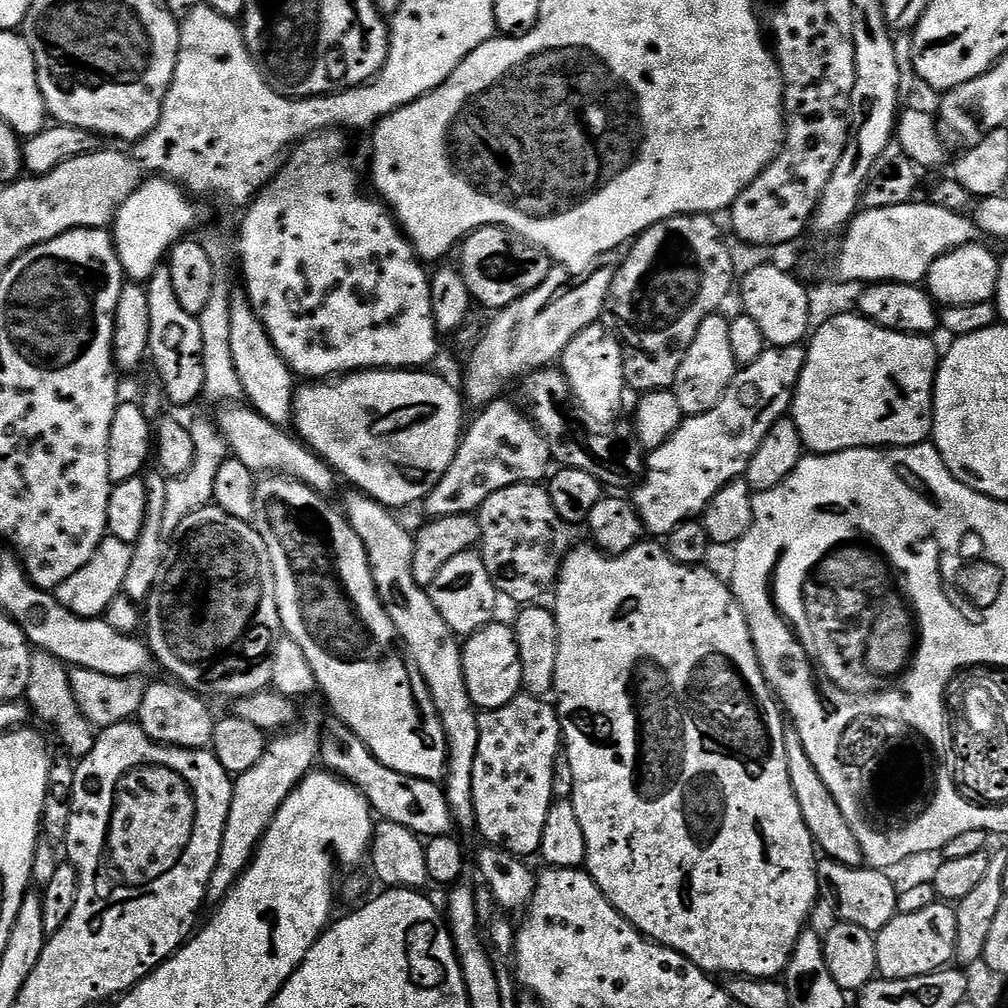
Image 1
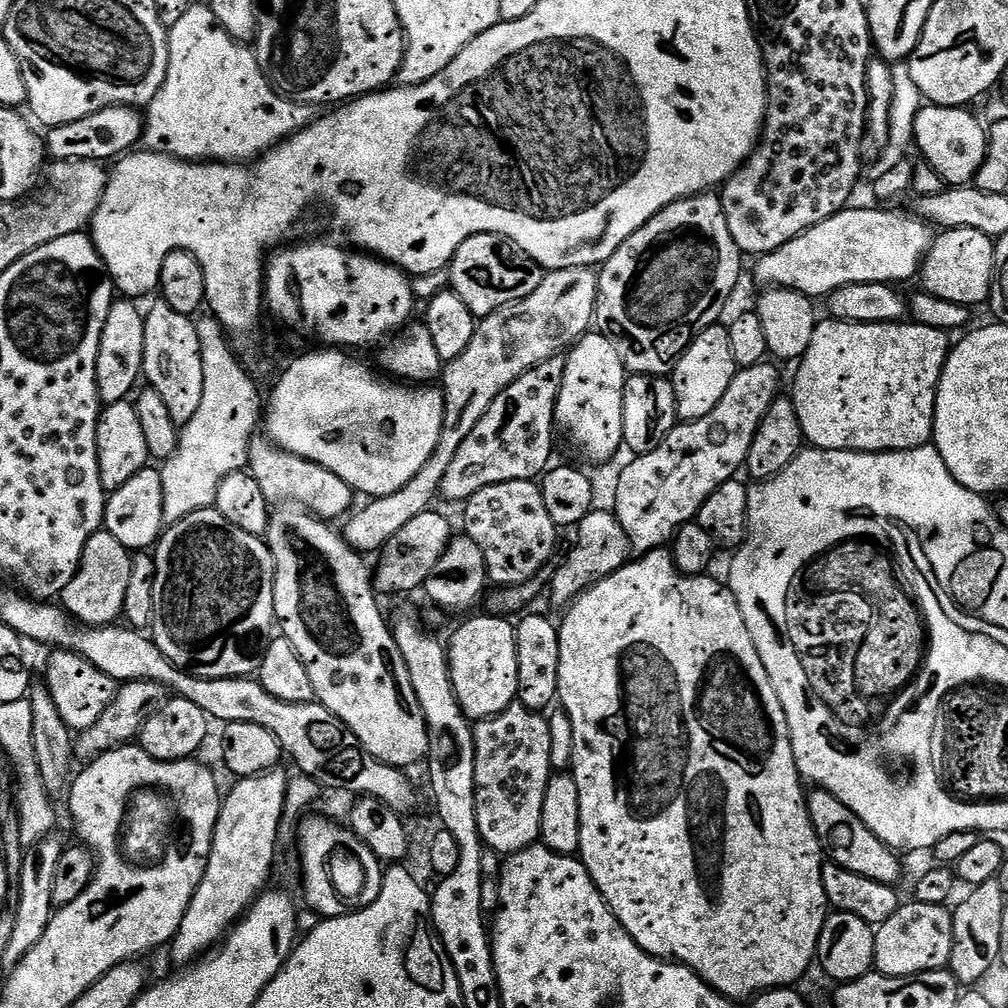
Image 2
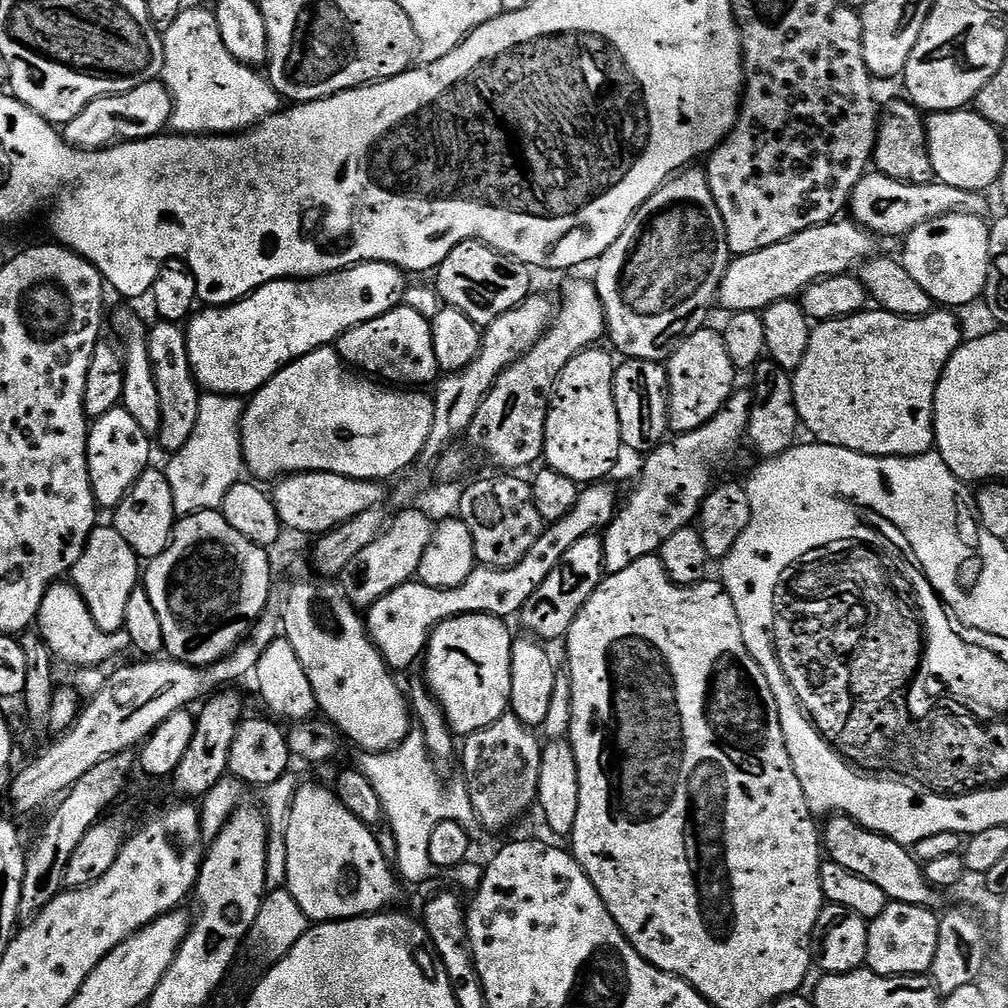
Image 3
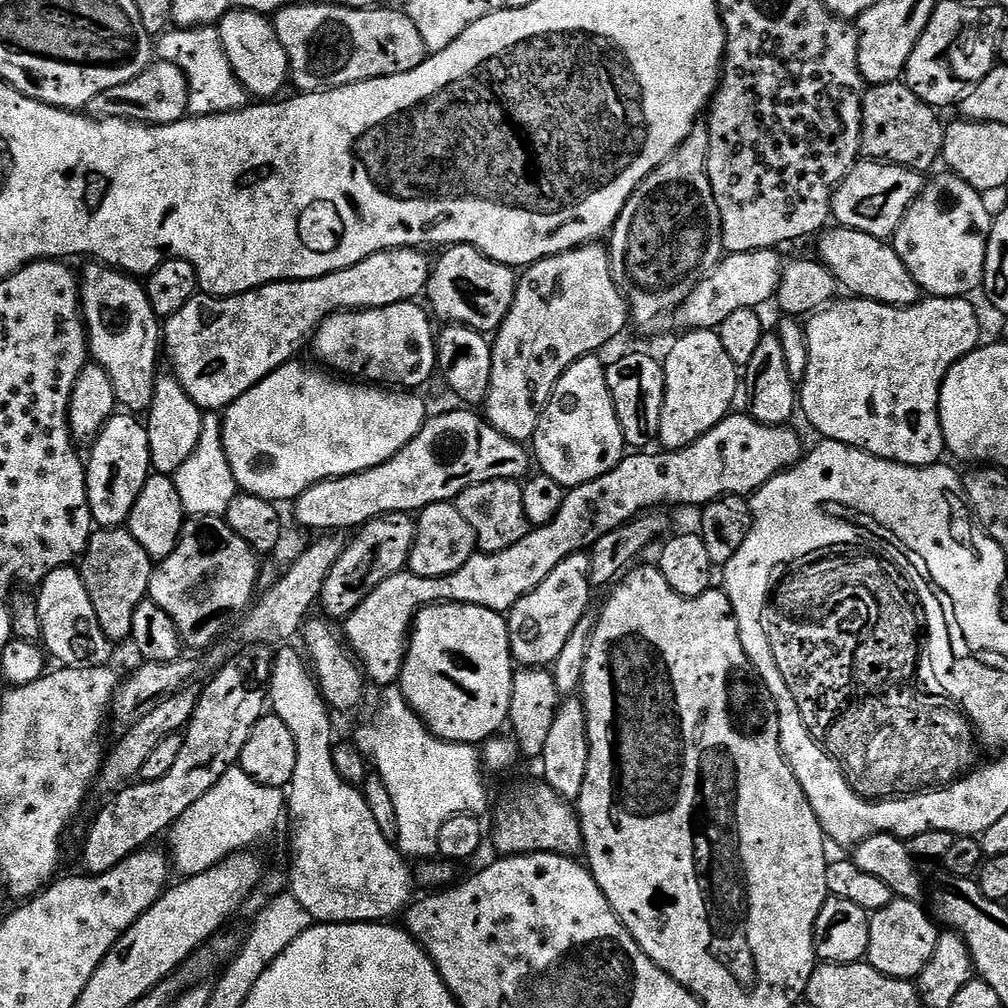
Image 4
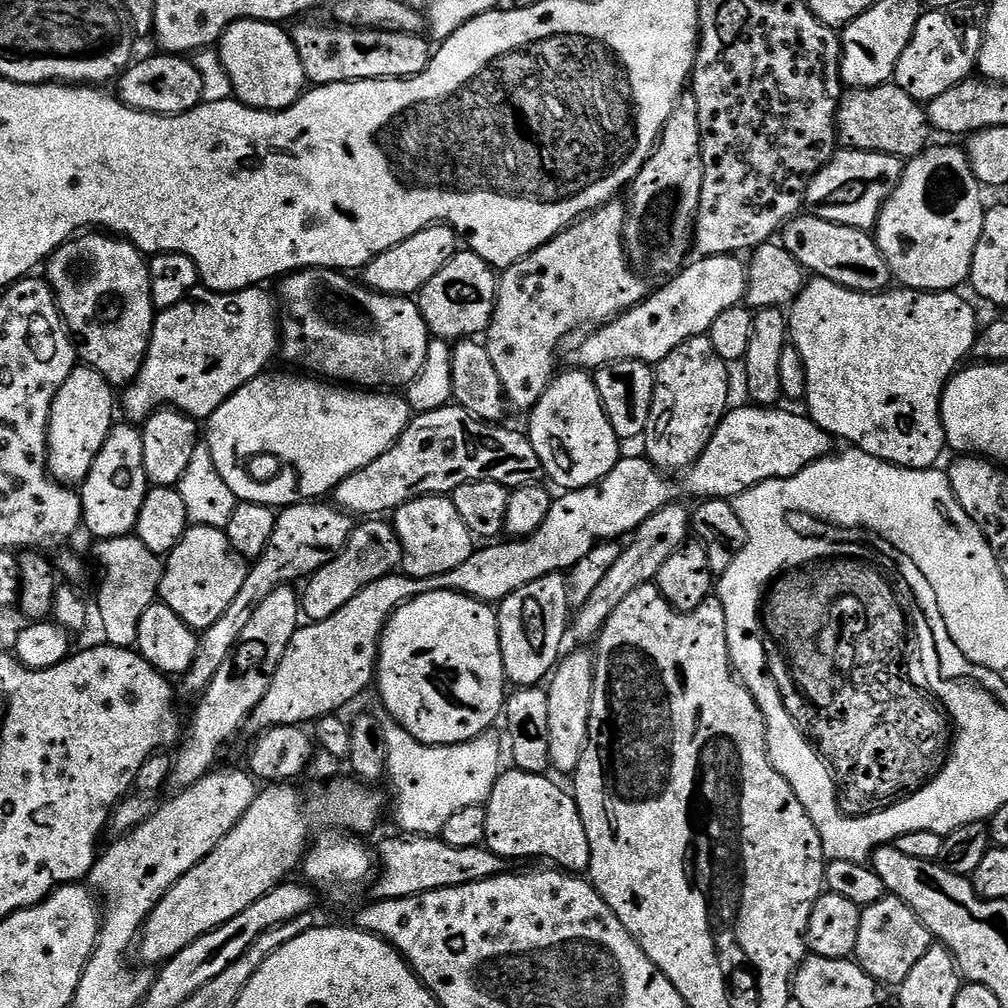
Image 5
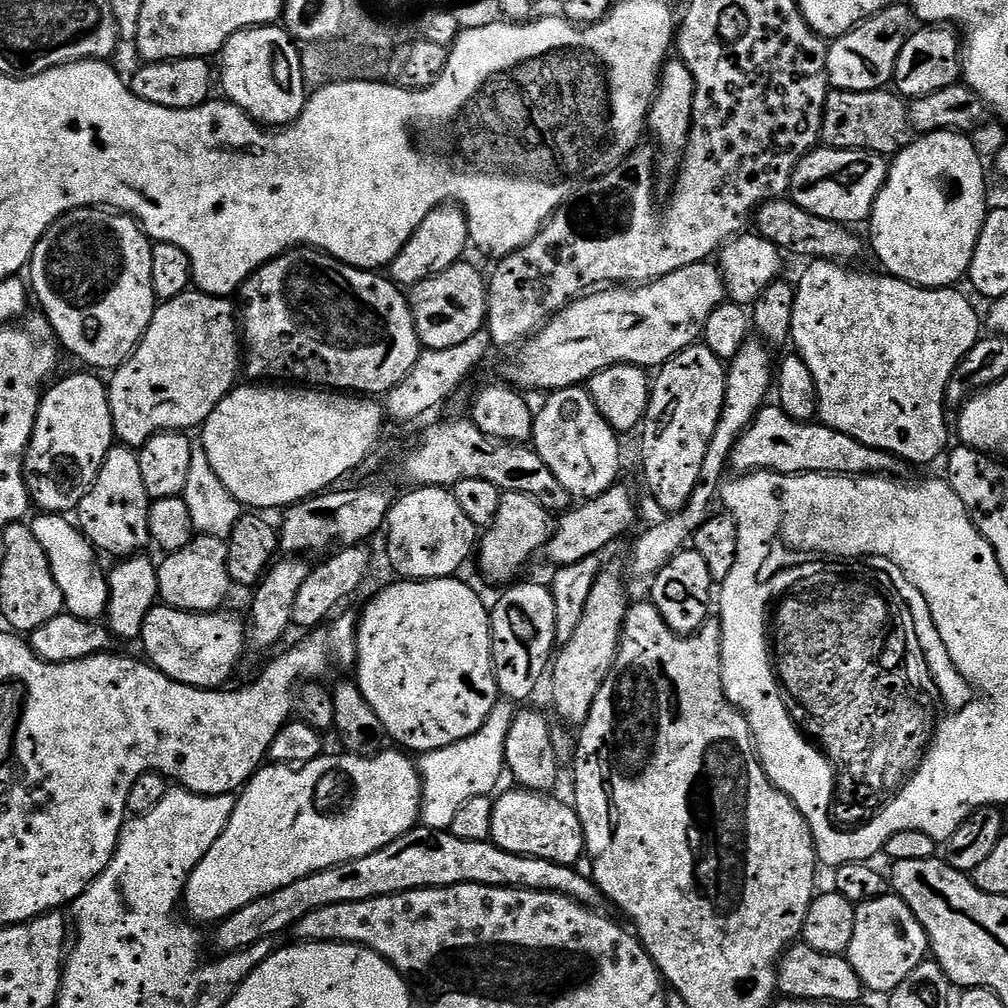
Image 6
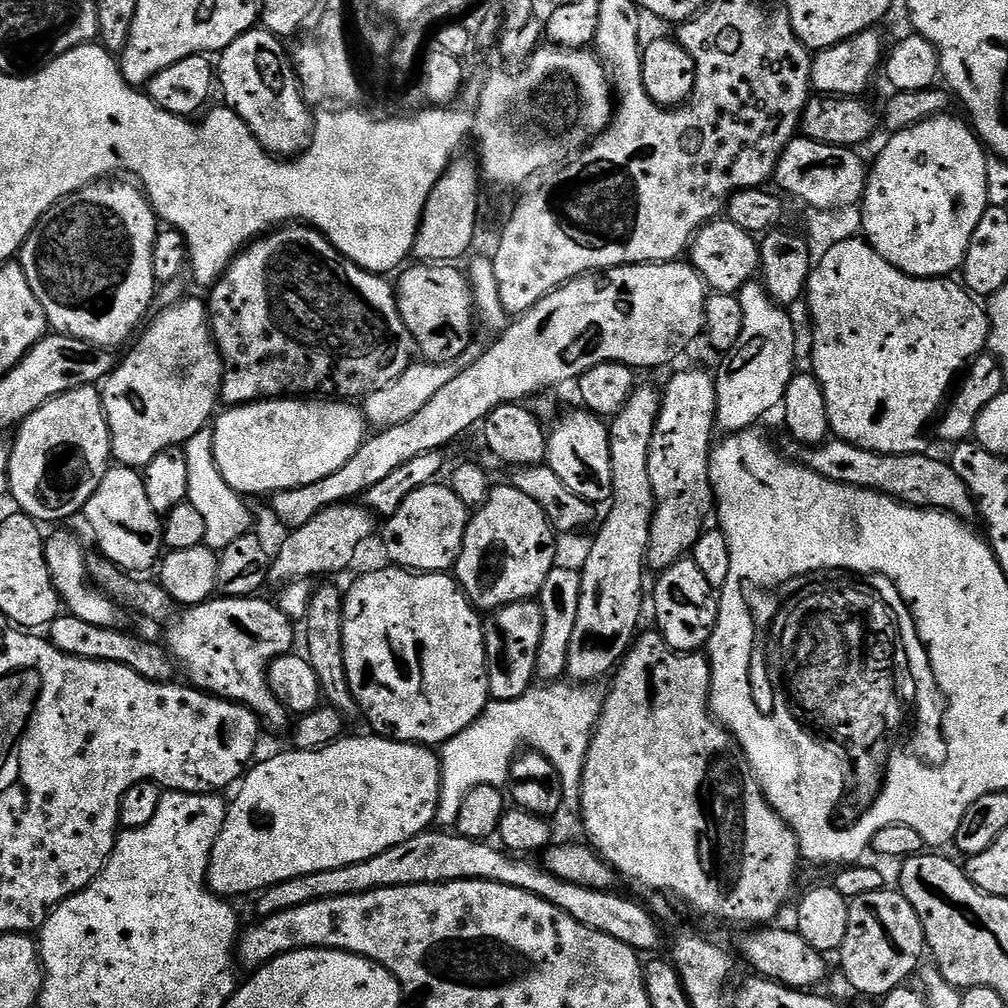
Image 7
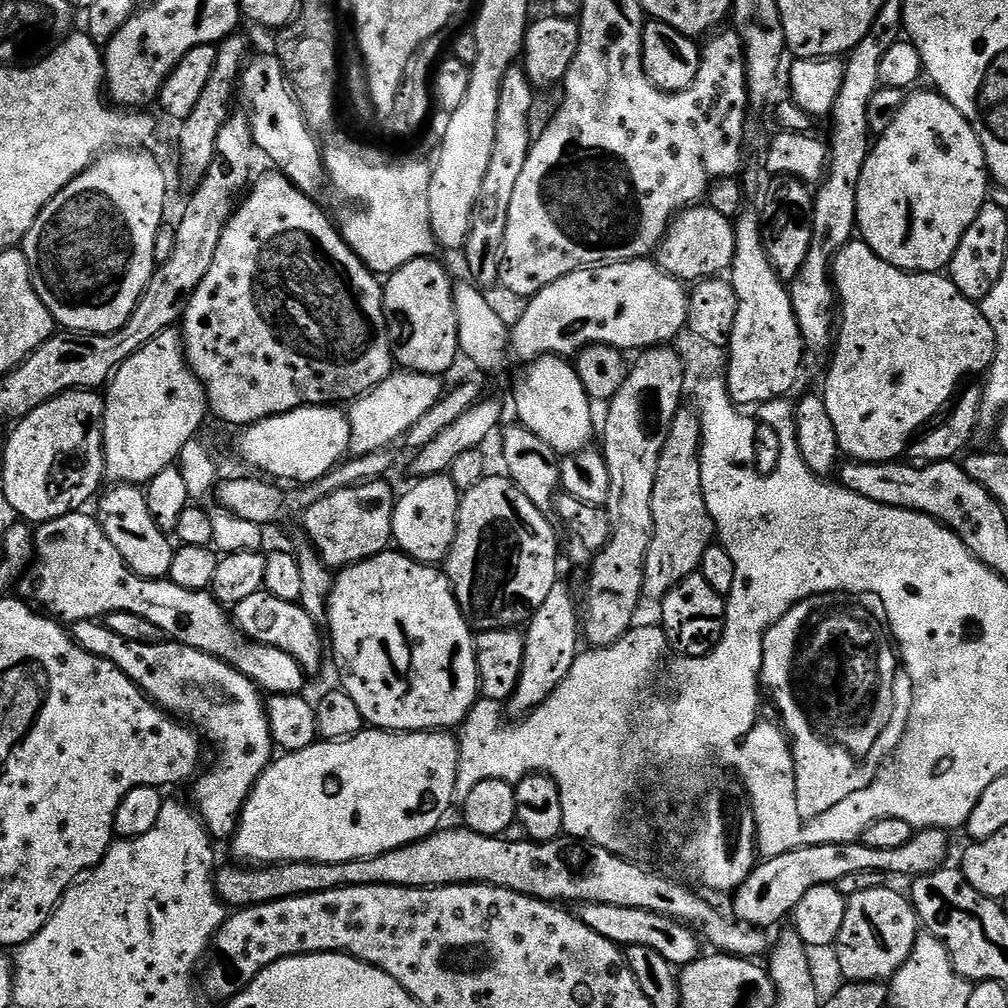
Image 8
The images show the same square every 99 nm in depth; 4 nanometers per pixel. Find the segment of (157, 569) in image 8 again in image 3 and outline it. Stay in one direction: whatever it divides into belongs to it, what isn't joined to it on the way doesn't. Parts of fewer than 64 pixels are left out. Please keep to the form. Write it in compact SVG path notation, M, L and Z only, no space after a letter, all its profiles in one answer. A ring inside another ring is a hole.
M122 406L95 417L88 429L88 469L92 493L101 509L114 510L150 466L153 441Z

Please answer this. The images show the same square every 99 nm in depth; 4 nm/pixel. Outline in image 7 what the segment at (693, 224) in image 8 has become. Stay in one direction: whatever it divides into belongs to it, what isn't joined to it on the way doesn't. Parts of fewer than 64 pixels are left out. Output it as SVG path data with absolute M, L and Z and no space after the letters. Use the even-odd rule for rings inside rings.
M717 218L705 224L692 239L690 263L713 293L736 296L744 287L753 283L754 277L759 273L760 245L757 237L742 230L742 226L734 226L734 222L726 218Z

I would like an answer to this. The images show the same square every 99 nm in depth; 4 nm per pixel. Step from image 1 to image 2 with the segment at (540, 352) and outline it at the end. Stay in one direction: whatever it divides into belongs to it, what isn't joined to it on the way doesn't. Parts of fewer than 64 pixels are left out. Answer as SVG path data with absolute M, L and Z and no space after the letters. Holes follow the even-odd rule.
M592 268L549 271L534 294L502 306L477 323L470 346L466 346L458 358L447 361L443 369L444 425L430 462L426 462L426 466L402 490L369 499L361 512L353 511L347 517L348 525L342 528L342 535L356 552L368 556L370 552L383 551L402 526L418 518L418 514L429 511L441 495L443 479L450 469L450 462L454 462L454 454L458 454L462 442L470 438L474 426L482 422L482 414L490 410L494 398L498 398L506 386L518 382L522 374L534 370L534 366L571 349L593 327L597 279Z

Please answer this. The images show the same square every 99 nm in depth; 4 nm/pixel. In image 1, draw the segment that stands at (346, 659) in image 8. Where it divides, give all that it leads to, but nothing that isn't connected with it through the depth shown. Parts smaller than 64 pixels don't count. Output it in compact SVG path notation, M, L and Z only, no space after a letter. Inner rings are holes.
M493 622L480 628L473 636L463 641L464 677L466 678L466 690L470 690L470 698L476 704L477 709L487 710L506 706L514 697L522 692L522 662L518 658L518 642L515 631L499 622Z

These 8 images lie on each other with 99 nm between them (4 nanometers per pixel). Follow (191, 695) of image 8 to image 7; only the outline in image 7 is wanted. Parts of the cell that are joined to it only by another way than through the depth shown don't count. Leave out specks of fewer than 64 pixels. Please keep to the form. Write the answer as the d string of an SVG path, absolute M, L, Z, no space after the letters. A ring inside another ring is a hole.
M61 614L50 625L50 639L58 650L62 650L71 656L86 656L98 660L112 660L116 664L130 666L139 676L145 676L147 680L168 682L173 679L172 668L174 660L159 644L151 644L148 640L139 640L132 636L131 631L118 631L114 629L102 629L82 622L69 614Z

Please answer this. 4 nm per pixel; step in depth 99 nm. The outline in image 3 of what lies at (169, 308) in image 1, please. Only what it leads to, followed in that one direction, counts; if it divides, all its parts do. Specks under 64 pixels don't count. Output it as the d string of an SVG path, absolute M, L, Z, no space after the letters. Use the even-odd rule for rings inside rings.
M156 322L148 329L148 349L154 378L158 382L158 394L162 398L162 426L158 433L158 444L171 454L182 450L194 434L194 422L198 422L198 402L202 389L197 384L190 358L188 357L188 337L185 329L176 322Z

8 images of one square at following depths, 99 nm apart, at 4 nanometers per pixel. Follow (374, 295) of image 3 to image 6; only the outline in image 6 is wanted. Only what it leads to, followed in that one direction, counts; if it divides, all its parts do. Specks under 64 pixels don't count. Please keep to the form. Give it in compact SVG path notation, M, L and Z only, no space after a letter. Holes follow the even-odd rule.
M441 206L435 208L414 230L412 237L402 246L402 250L390 265L390 279L397 286L415 286L430 276L436 276L461 263L464 251L470 248L468 239L468 218L459 206ZM189 290L157 307L132 357L107 381L112 430L121 445L139 450L159 432L199 429L237 387L236 375L242 372L242 328L232 302Z

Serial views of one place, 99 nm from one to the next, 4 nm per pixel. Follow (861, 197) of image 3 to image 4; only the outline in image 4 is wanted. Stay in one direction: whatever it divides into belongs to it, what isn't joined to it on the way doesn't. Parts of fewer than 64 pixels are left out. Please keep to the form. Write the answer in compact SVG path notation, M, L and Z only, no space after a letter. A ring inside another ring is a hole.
M861 159L837 186L832 196L832 216L842 228L853 228L879 240L896 235L902 218L924 190L925 177L911 167L879 160Z

